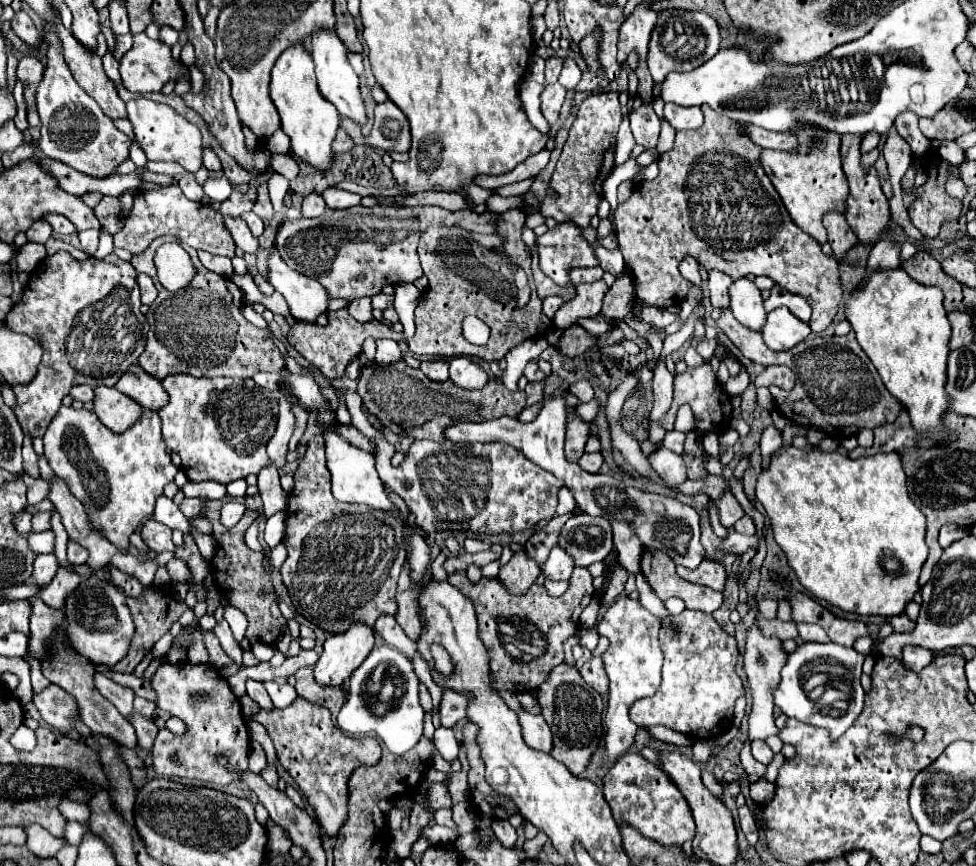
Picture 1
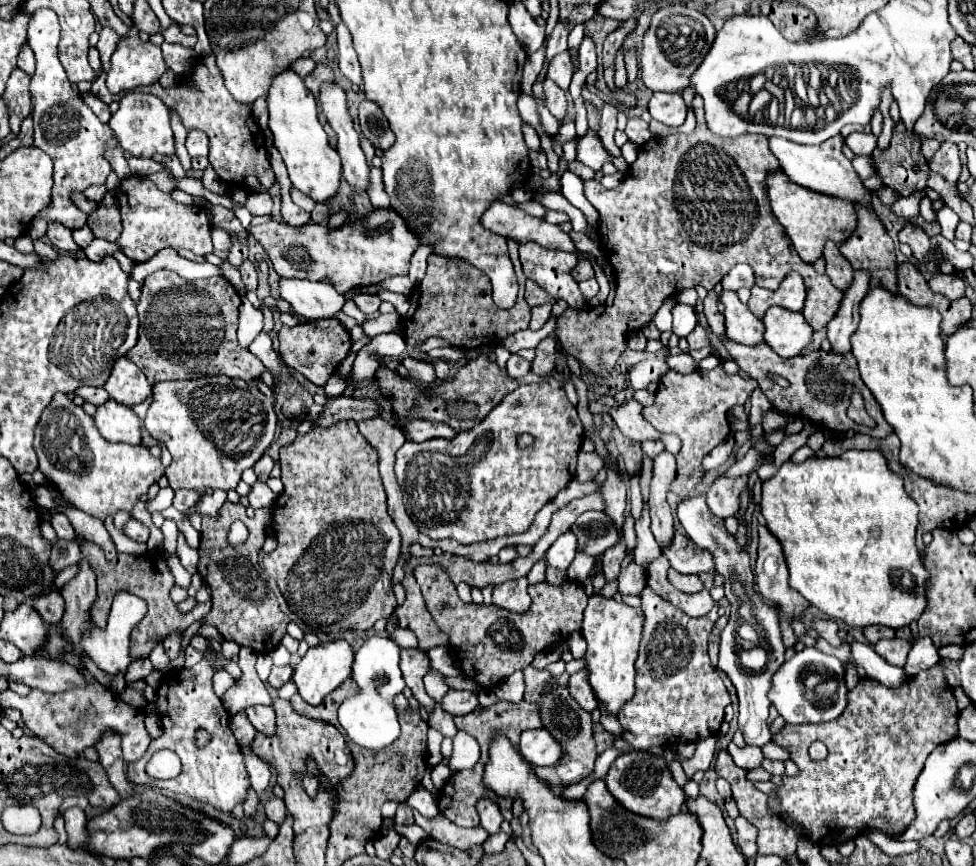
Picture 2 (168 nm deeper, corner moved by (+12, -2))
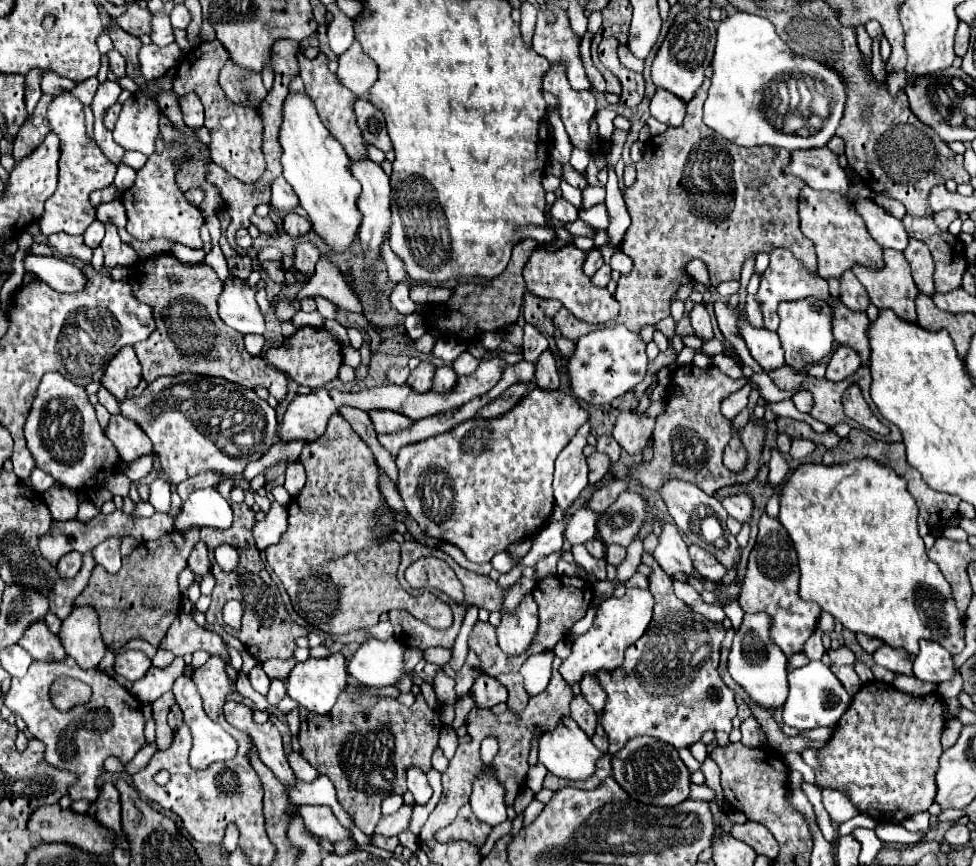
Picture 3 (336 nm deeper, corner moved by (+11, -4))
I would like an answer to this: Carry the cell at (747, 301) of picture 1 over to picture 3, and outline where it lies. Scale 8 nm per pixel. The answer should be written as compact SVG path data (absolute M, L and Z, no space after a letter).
M737 310L737 326L739 326L739 332L741 332L751 356L761 364L761 368L765 372L775 370L775 368L785 364L783 348L781 348L781 342L777 338L777 332L753 326L749 322L747 314L743 314L739 310Z

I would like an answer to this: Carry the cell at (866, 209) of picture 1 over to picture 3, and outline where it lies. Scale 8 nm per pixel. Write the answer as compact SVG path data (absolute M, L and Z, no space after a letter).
M883 248L883 268L877 268L877 270L871 270L871 268L863 268L863 266L855 266L853 268L853 274L859 278L859 282L865 286L871 302L881 310L881 308L891 308L899 318L903 320L911 320L911 322L917 322L917 316L915 316L915 296L919 294L919 290L915 288L915 282L911 278L911 270L909 270L909 264L905 260L905 256L901 252L895 252L895 250L889 250L889 248Z

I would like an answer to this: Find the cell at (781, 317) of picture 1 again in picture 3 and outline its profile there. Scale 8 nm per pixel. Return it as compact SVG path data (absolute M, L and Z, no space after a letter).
M811 296L797 302L781 302L777 314L781 320L777 334L785 350L785 362L789 366L793 366L795 370L805 370L811 364L821 362L825 356L833 352L835 344L831 334L831 314L829 314L829 306L823 300Z

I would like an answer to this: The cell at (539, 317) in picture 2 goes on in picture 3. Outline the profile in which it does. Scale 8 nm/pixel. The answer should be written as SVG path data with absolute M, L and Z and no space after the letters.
M525 324L523 330L525 330L525 338L523 338L523 358L525 360L531 360L531 362L537 362L539 354L545 352L547 346L549 346L547 344L547 338L539 330L535 330L531 324Z

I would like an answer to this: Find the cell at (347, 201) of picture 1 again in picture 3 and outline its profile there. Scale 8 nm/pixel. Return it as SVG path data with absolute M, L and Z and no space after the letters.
M283 176L273 180L273 196L271 196L271 204L279 210L293 210L299 208L299 200L295 200L295 192L291 188L291 184L287 184L287 180L283 180Z

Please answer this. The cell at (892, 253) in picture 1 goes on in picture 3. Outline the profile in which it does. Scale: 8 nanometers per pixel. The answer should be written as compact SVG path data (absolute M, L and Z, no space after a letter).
M837 346L835 352L831 354L831 360L827 364L827 378L829 380L845 380L849 378L857 368L861 366L859 354L853 352L853 348L847 346Z

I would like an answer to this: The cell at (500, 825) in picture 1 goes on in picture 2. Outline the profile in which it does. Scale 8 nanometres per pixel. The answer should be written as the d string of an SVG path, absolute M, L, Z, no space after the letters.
M480 798L476 804L478 816L480 816L480 826L488 832L488 834L496 834L500 830L502 824L502 812L498 808L496 802L492 802L490 798Z

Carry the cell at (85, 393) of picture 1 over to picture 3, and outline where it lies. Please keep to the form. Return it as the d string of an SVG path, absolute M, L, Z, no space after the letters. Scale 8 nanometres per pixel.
M99 388L97 398L99 398L99 402L101 402L101 404L111 412L111 414L117 414L117 412L119 412L119 402L117 402L115 396L111 396L105 388Z

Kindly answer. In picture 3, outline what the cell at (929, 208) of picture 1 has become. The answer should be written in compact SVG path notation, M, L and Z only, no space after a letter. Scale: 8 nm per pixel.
M909 238L909 244L905 248L905 258L911 266L911 274L913 274L913 280L917 284L917 288L931 296L935 292L933 288L933 258L931 258L931 252L927 250L927 246L921 242L921 240L915 240L915 238Z

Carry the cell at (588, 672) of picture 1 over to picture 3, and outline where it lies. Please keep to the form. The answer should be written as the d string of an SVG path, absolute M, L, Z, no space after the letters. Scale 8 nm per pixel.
M581 694L573 696L573 700L571 700L571 718L585 730L585 734L589 738L595 734L597 714L595 714L595 710L589 706L589 702Z

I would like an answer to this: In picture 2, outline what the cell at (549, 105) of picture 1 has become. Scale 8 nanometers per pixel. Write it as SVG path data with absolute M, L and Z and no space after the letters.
M550 78L544 80L544 92L546 92L546 98L548 98L548 100L546 100L546 106L548 106L548 110L552 112L552 116L558 118L558 120L564 120L566 108L568 108L566 92L564 92L560 86L556 86Z

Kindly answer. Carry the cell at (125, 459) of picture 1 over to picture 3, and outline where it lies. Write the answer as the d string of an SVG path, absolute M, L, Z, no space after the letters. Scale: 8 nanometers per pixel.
M49 372L41 378L25 422L25 438L29 452L35 456L37 468L51 474L57 484L73 490L95 488L99 484L97 474L115 474L119 462L119 452L103 434L85 388L63 378L59 372Z

